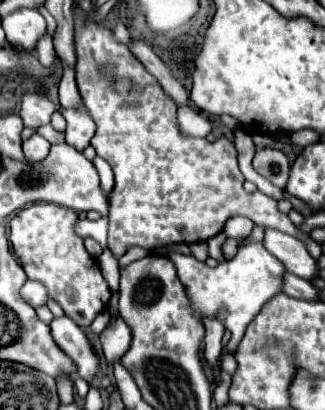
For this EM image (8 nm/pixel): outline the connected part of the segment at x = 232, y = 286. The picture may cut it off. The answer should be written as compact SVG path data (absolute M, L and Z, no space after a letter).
M250 243L238 249L238 253L226 261L226 263L218 263L216 267L208 267L206 263L198 261L192 255L182 255L182 253L168 253L164 247L158 247L154 251L162 251L166 253L178 271L178 279L184 285L184 291L188 295L190 307L194 311L194 315L204 321L206 317L210 319L220 319L224 321L224 327L230 329L231 338L226 346L222 348L220 359L213 367L214 384L218 385L221 381L220 371L221 362L224 353L234 354L248 323L258 315L258 311L262 309L262 305L274 297L276 293L280 293L280 285L282 285L282 275L284 275L284 265L270 255L262 243Z

